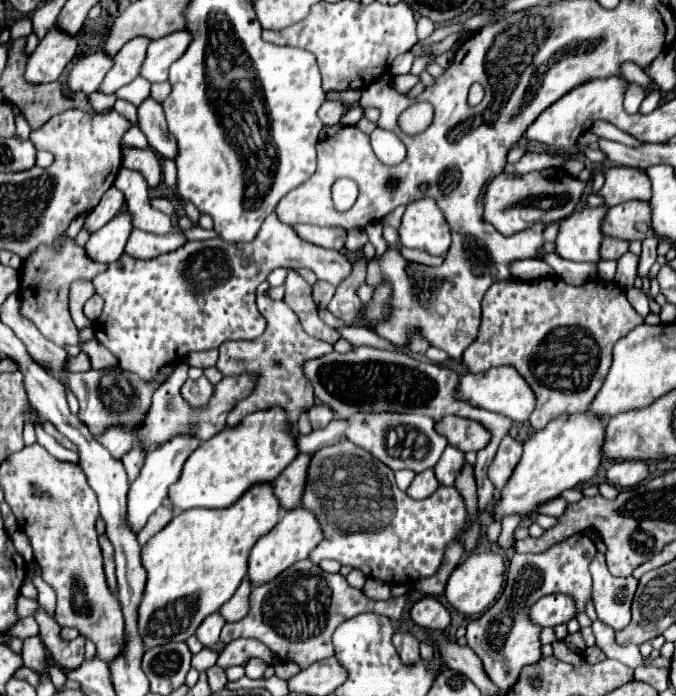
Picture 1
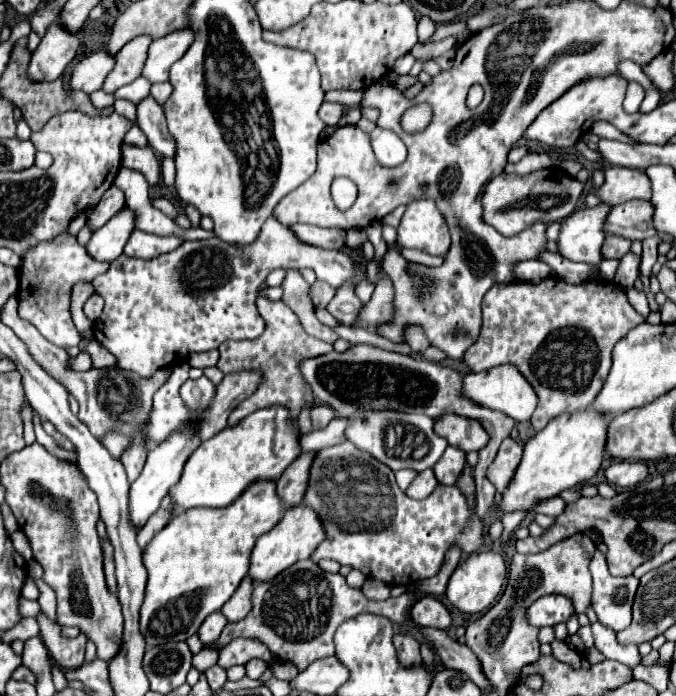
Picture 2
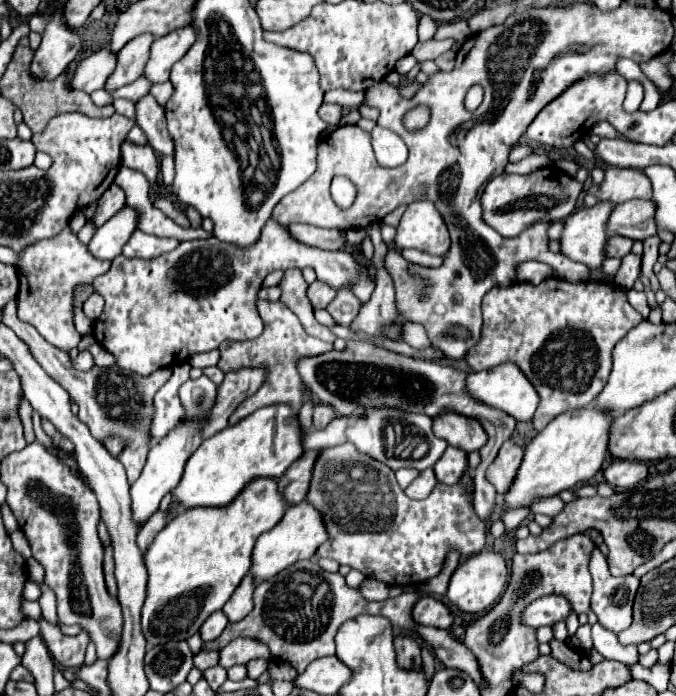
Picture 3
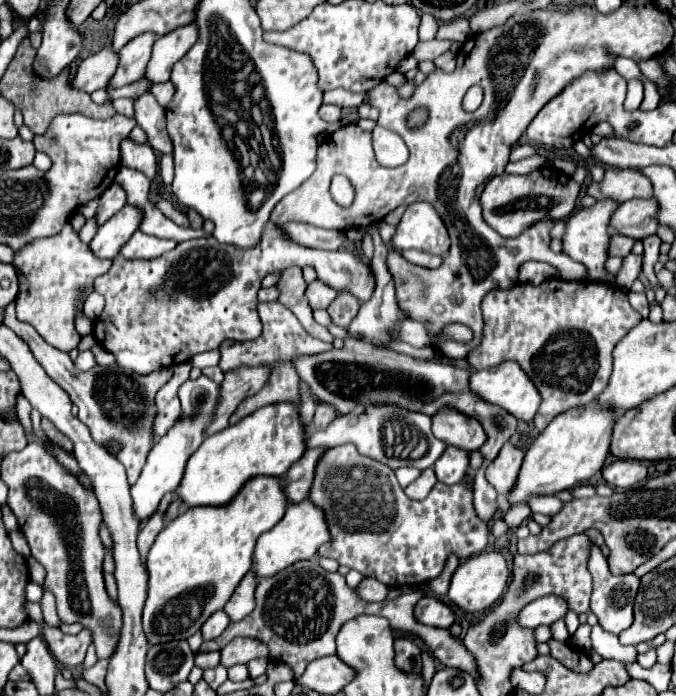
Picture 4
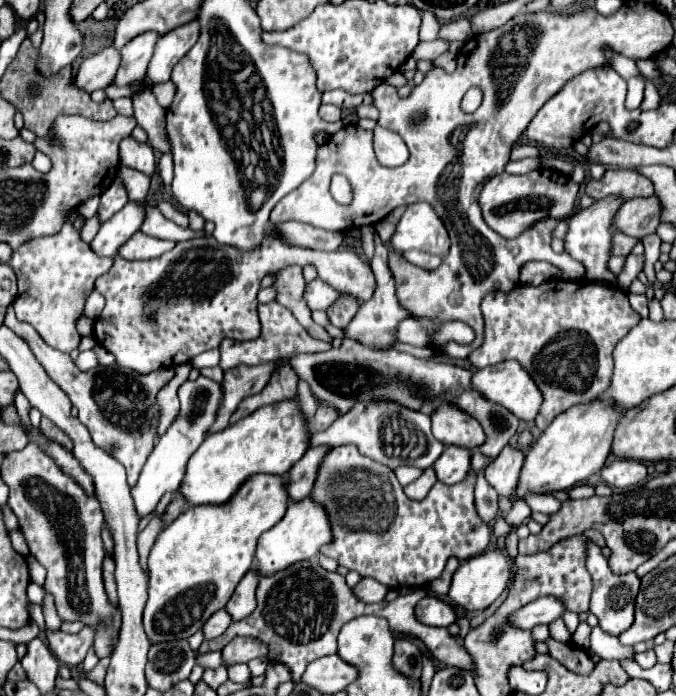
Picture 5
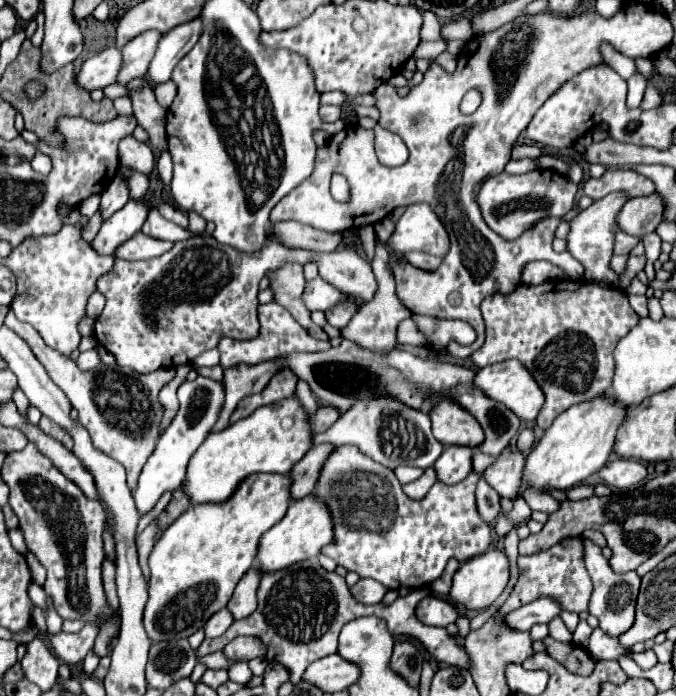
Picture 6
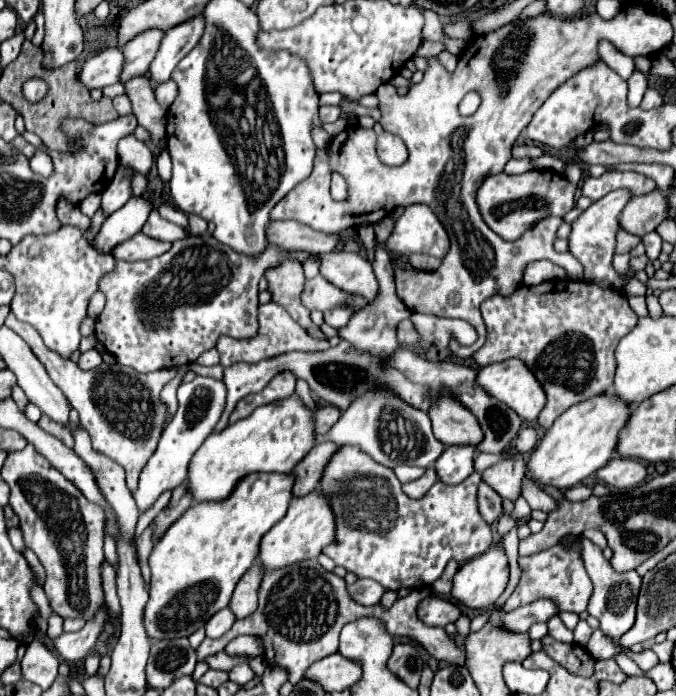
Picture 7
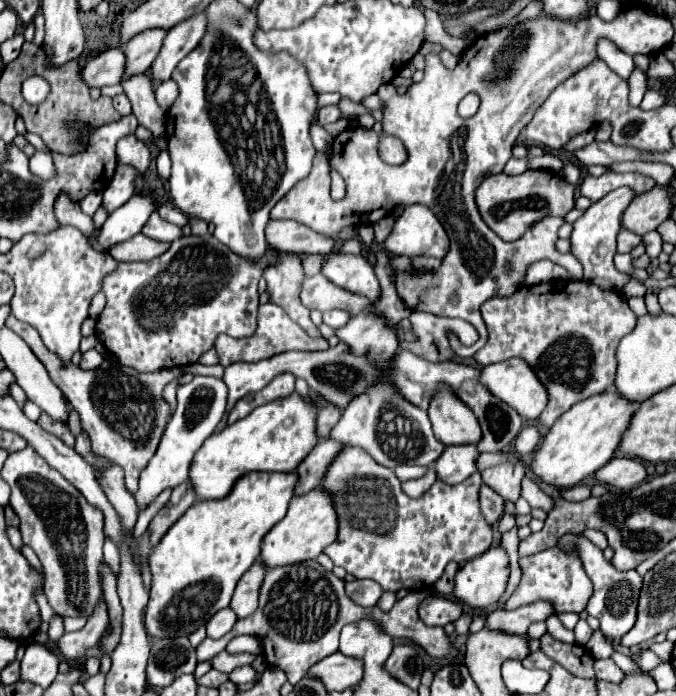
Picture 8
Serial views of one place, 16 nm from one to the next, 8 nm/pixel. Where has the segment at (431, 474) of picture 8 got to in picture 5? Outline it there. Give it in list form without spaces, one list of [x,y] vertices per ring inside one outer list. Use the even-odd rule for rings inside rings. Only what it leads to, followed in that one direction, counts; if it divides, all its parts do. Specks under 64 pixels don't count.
[[[428,468],[428,470],[424,470],[424,472],[422,472],[422,476],[420,476],[416,482],[408,484],[408,486],[404,488],[404,492],[406,492],[410,498],[422,500],[422,498],[426,498],[426,494],[430,492],[430,488],[432,488],[434,484],[436,484],[434,468]]]

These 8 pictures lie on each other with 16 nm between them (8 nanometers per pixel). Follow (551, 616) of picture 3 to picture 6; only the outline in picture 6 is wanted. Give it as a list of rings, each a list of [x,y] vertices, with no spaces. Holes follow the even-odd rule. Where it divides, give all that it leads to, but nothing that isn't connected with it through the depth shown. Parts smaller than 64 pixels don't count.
[[[538,598],[536,602],[530,602],[508,614],[506,624],[516,630],[530,630],[534,624],[548,624],[560,614],[562,614],[560,602],[556,602],[554,598]]]

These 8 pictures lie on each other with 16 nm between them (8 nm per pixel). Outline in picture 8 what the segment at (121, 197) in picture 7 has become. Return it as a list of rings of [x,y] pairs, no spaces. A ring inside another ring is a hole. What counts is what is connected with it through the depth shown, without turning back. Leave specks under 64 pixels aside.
[[[118,164],[112,182],[108,184],[108,188],[102,194],[102,206],[106,208],[108,214],[112,214],[114,210],[118,210],[120,206],[124,206],[132,198],[136,174],[138,174],[136,168]]]

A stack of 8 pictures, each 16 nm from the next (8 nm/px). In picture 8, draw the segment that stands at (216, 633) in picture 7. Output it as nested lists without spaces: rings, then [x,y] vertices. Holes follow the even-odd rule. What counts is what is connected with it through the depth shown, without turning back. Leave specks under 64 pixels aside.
[[[222,608],[220,612],[216,612],[210,620],[208,620],[208,624],[206,624],[206,634],[210,636],[210,638],[220,638],[220,636],[224,636],[226,632],[230,632],[232,630],[232,626],[236,624],[236,614],[230,610],[230,608]]]

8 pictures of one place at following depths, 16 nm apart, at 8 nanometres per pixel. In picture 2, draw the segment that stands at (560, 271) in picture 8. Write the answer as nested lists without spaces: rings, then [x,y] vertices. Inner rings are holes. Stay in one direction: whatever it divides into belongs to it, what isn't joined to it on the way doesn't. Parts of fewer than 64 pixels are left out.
[[[524,260],[522,264],[516,264],[516,268],[512,270],[516,272],[516,280],[534,282],[534,284],[550,276],[550,266],[544,264],[542,260]]]

